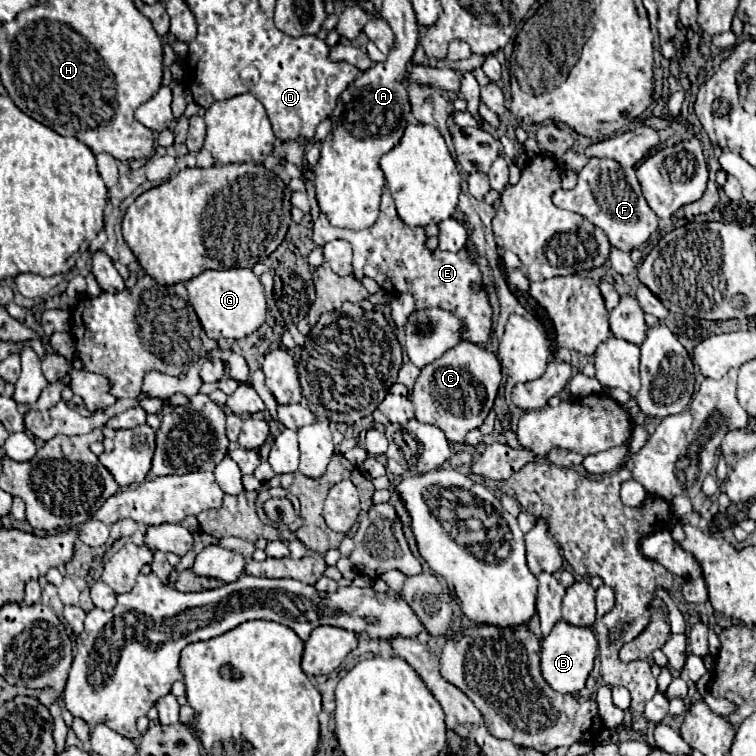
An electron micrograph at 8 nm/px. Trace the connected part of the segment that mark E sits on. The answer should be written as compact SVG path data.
M386 188L382 192L380 216L370 228L360 230L360 232L334 228L330 226L328 218L320 214L318 220L314 222L312 232L314 232L312 240L318 246L324 246L326 242L334 238L342 238L352 244L356 280L362 280L364 276L368 276L368 278L374 278L378 286L386 292L408 292L416 300L416 310L428 310L434 306L448 310L464 324L464 332L460 332L464 340L470 340L478 346L488 342L490 332L492 332L494 310L488 302L478 264L468 256L466 248L462 248L460 252L444 252L440 248L428 250L424 228L410 228L400 220L394 208L394 200Z

